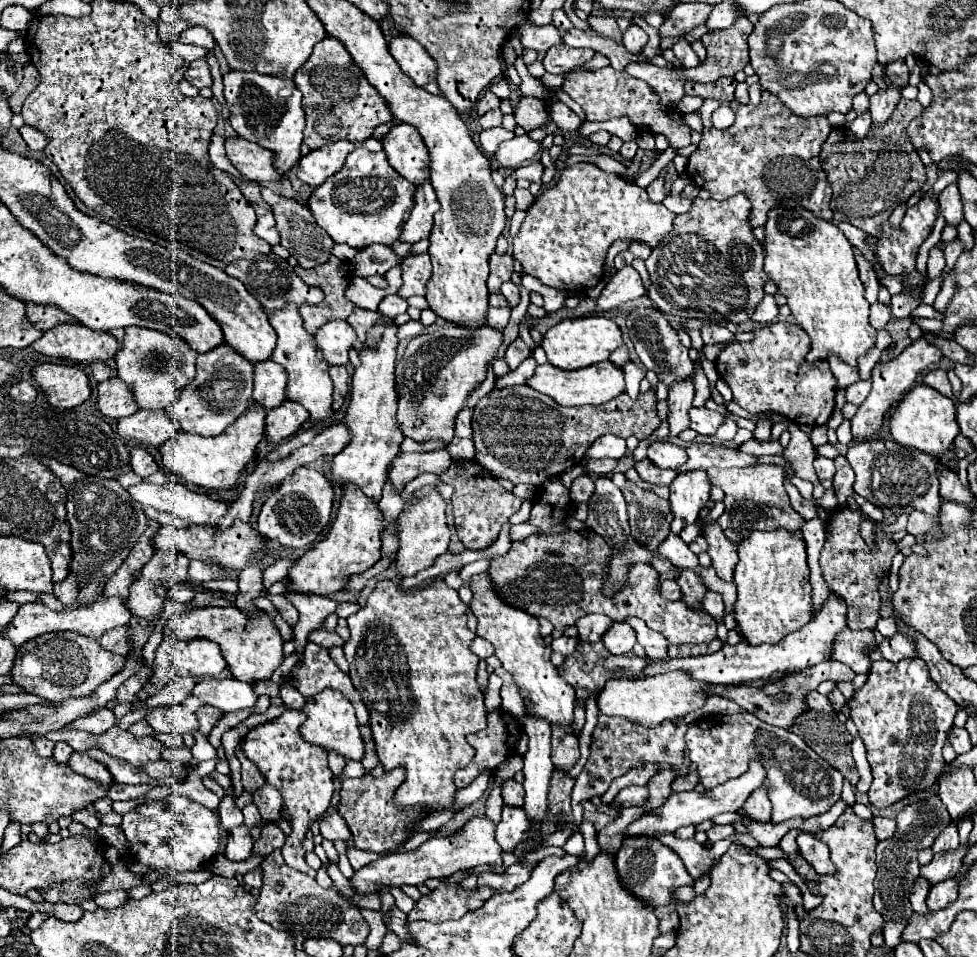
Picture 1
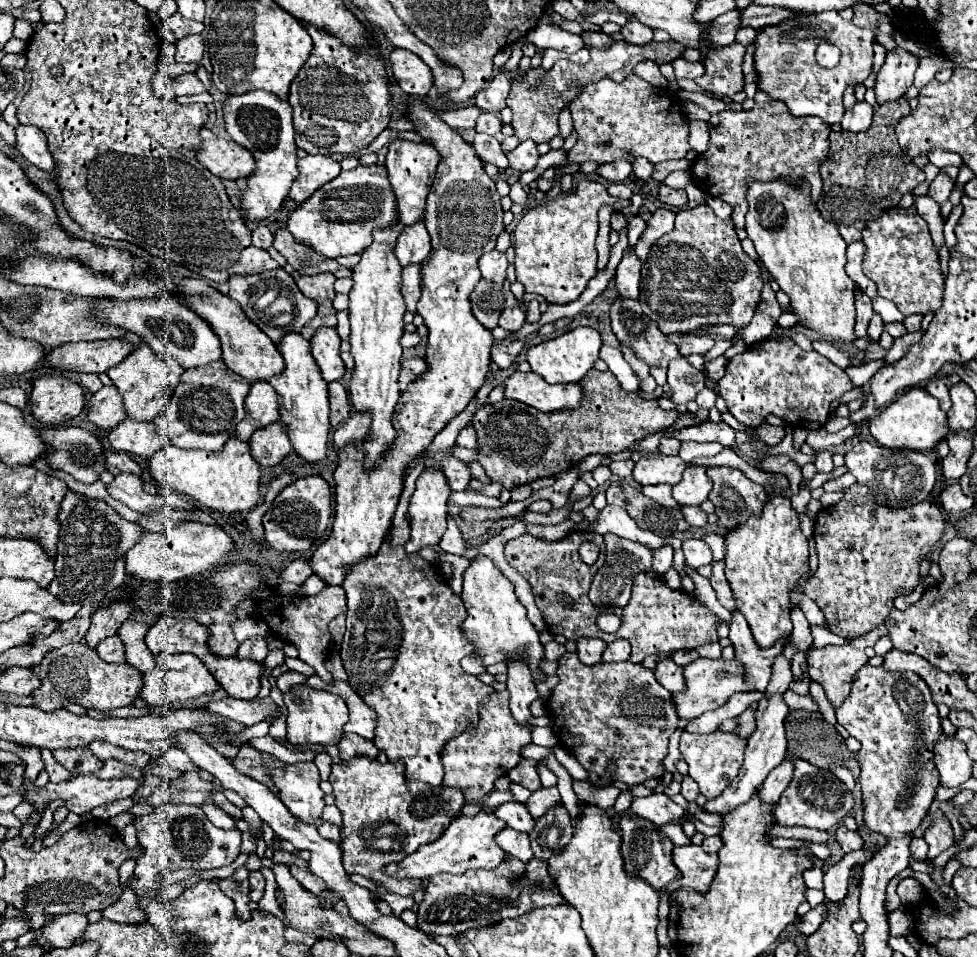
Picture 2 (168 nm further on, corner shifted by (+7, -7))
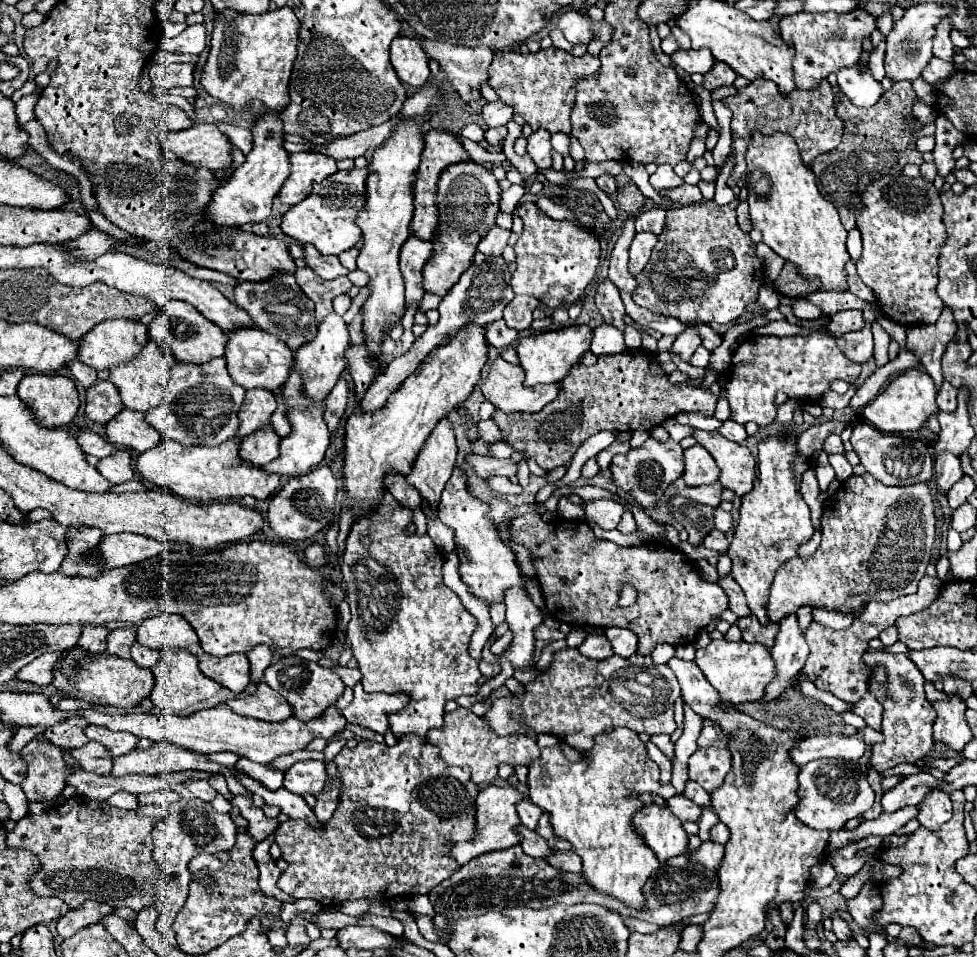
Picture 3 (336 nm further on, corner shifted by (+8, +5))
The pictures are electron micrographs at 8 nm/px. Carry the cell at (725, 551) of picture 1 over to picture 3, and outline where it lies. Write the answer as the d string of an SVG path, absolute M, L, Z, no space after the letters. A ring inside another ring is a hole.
M726 576L726 578L720 580L720 584L722 584L722 590L724 590L726 596L728 596L728 608L730 608L738 618L750 616L752 612L750 612L750 608L746 606L746 598L742 596L742 588L738 588L738 584L734 584L734 578Z

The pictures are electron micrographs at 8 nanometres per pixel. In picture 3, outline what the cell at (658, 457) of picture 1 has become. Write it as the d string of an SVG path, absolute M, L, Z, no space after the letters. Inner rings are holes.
M648 438L642 446L630 448L626 454L616 454L610 464L612 480L618 488L628 492L632 500L642 508L656 508L656 504L662 500L666 488L678 480L684 472L684 450L678 442L666 440L658 442L654 438Z

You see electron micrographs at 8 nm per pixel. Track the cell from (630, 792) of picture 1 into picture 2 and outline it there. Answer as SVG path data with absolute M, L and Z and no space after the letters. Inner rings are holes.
M651 794L647 798L633 798L629 812L639 818L645 818L657 826L679 820L683 816L683 808L679 804L675 804L665 794Z

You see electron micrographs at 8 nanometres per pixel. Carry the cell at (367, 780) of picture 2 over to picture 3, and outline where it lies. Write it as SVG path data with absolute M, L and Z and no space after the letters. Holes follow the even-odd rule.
M414 734L402 736L400 742L392 748L386 746L386 744L370 742L370 740L362 740L354 748L344 746L340 750L340 754L334 758L334 762L338 764L338 772L340 772L344 790L342 790L342 798L340 798L340 804L338 804L334 816L332 816L332 820L322 822L322 832L314 832L314 828L310 828L310 824L306 824L306 820L288 820L288 822L280 824L278 830L276 830L274 842L280 846L282 858L288 862L288 868L282 872L282 876L278 880L280 890L284 890L286 894L290 894L294 898L312 898L320 906L330 908L330 906L336 906L344 900L368 898L372 902L388 902L390 898L396 898L396 896L412 898L412 896L418 896L418 894L428 894L436 884L440 884L442 880L450 878L452 872L456 872L456 868L460 864L450 856L450 850L446 848L446 844L456 844L458 840L470 840L470 836L474 836L474 800L476 800L480 790L478 790L478 784L474 784L470 780L470 768L448 766L444 760L440 760L438 748L434 748L434 744L428 744L424 738L418 738Z

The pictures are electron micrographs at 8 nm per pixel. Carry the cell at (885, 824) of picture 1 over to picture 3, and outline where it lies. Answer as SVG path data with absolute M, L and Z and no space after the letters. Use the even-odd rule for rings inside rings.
M832 916L832 926L834 926L834 934L838 940L850 940L852 938L848 924L840 916Z

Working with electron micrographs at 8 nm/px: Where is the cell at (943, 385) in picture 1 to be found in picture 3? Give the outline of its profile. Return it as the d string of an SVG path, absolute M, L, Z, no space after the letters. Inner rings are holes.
M944 382L944 384L942 384L942 388L938 390L938 396L936 396L938 408L940 408L942 412L954 412L954 408L958 406L958 404L956 404L956 396L958 396L956 388L954 388L952 384Z

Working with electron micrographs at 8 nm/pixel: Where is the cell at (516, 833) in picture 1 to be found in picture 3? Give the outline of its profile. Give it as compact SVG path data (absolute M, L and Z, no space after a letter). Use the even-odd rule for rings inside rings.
M518 826L518 832L524 836L522 848L524 848L526 854L530 854L530 856L534 856L534 858L544 858L544 856L554 854L554 852L548 848L546 840L544 840L542 836L538 836L538 832L532 832L532 830L528 830L526 826Z

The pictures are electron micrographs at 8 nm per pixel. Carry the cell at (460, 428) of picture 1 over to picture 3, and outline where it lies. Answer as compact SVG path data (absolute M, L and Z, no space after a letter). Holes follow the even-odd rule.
M480 420L478 422L478 430L480 430L480 440L484 442L502 442L504 436L500 432L500 428L494 424L494 420Z

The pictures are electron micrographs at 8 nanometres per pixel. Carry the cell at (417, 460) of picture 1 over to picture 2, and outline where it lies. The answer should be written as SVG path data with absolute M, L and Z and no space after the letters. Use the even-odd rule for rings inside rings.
M445 456L439 464L439 470L445 474L447 478L447 484L453 488L453 490L465 490L469 480L471 480L471 474L469 474L469 468L465 462L453 458L453 456Z

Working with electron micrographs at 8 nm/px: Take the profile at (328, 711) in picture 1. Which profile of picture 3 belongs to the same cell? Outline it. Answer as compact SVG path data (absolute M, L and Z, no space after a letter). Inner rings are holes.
M298 656L280 658L272 662L264 670L264 680L272 690L280 692L294 706L294 716L304 722L318 718L328 706L332 706L344 694L344 688L346 688L334 670L322 668L318 662L308 662Z

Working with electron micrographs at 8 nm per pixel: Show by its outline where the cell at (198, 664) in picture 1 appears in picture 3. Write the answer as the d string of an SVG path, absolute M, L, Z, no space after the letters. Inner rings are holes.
M174 648L174 650L166 650L162 652L158 664L154 666L152 670L154 674L154 690L150 694L150 700L158 706L158 708L164 708L164 710L172 710L172 712L182 712L186 710L188 706L196 704L196 702L202 702L210 696L214 696L222 686L216 684L214 680L206 678L200 668L198 668L198 660L190 654L190 652L184 652L180 648Z

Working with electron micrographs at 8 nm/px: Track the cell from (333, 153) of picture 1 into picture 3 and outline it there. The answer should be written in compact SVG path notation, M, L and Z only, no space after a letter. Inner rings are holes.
M298 152L290 154L290 176L278 190L278 198L286 206L296 206L302 198L312 192L314 182L322 182L326 176L338 172L336 162L318 152Z

